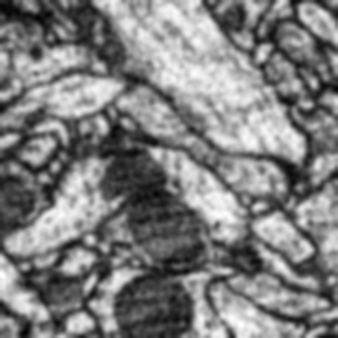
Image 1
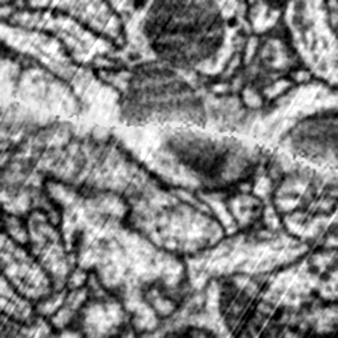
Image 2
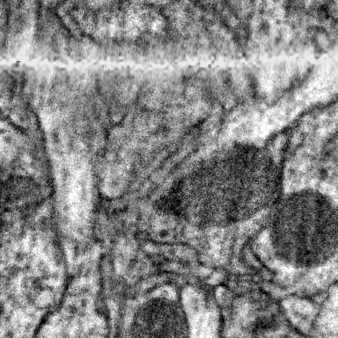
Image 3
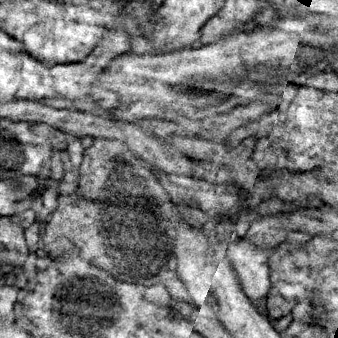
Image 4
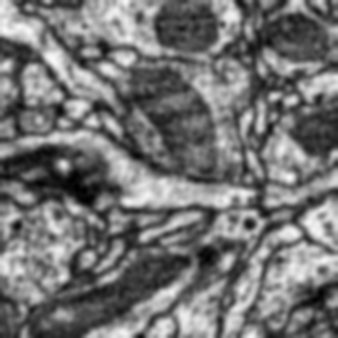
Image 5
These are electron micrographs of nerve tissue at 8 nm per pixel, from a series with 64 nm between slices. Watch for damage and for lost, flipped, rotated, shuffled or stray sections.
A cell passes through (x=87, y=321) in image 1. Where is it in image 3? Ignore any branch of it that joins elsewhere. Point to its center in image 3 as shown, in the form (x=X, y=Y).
(x=302, y=314)

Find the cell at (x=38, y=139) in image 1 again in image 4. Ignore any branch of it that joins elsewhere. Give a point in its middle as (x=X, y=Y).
(x=170, y=162)

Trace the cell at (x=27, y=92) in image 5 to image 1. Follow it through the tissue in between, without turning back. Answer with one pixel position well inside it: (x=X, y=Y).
(x=275, y=227)

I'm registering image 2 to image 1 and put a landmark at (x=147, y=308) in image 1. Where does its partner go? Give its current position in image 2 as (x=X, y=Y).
(x=191, y=30)

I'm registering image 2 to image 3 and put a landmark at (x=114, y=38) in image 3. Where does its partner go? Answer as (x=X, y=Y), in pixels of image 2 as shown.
(x=62, y=252)

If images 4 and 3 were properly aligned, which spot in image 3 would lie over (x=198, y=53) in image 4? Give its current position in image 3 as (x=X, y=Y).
(x=47, y=132)

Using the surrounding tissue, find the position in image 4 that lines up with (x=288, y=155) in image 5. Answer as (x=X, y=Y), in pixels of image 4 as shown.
(x=36, y=144)

